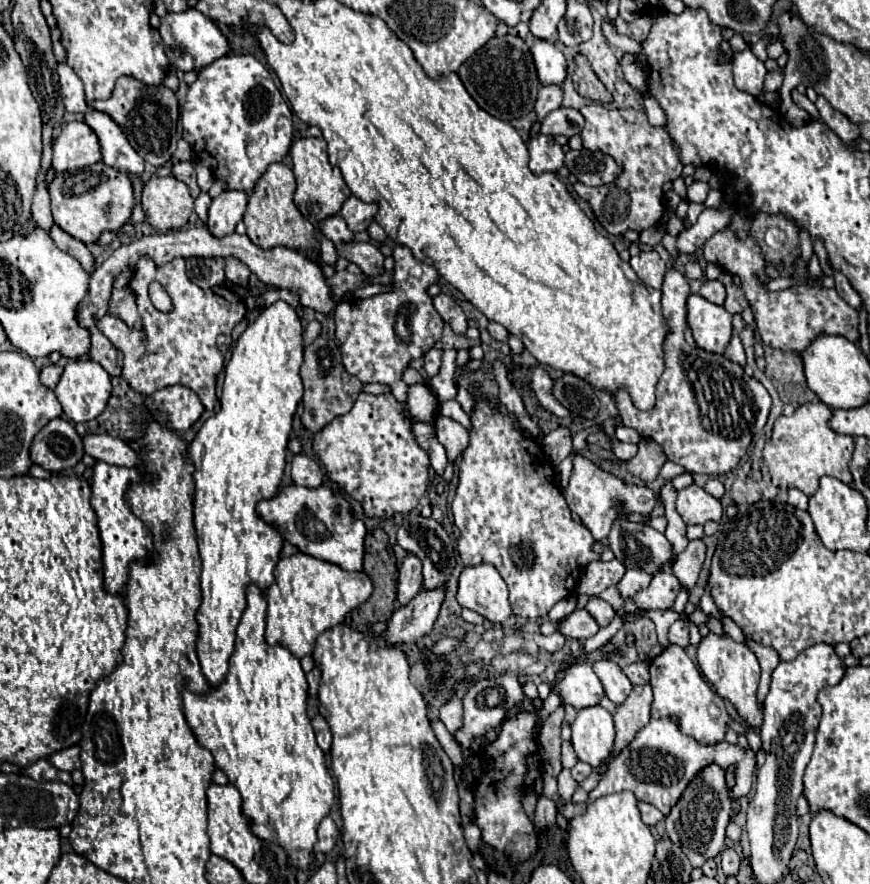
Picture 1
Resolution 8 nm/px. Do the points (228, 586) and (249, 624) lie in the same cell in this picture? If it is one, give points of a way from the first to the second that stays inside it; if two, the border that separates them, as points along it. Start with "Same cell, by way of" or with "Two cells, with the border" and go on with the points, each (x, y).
Two cells, with the border (209, 686), (219, 685), (228, 672), (229, 660), (235, 649), (236, 631), (243, 612), (246, 610), (246, 587), (255, 583), (264, 593)

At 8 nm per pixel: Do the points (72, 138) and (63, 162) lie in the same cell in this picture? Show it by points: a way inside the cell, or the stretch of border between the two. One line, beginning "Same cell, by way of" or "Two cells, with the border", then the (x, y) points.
Same cell, by way of (63, 159)

